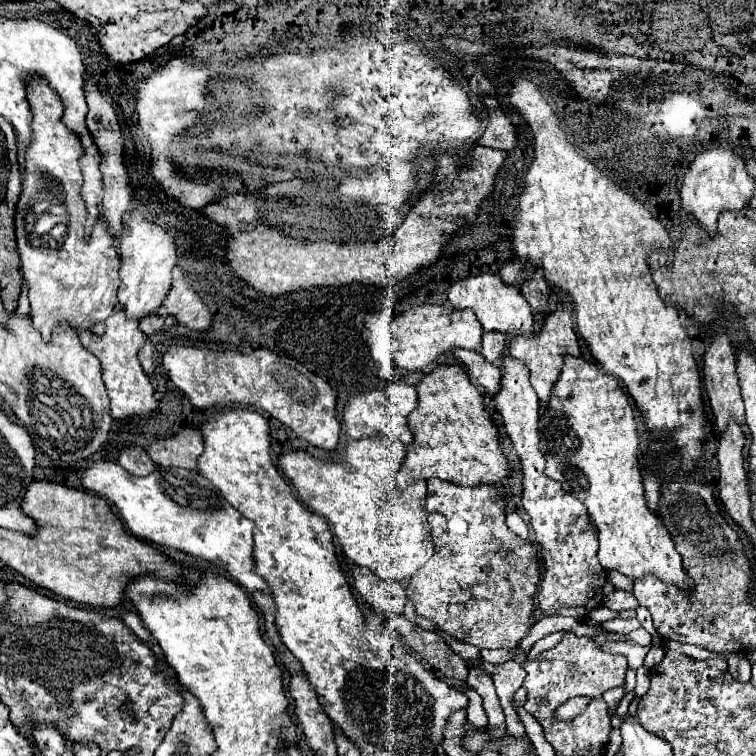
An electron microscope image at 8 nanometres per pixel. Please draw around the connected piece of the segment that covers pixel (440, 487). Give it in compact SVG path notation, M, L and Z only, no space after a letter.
M429 480L425 508L429 512L431 536L437 552L405 588L409 600L415 604L415 614L429 618L449 636L477 648L513 650L537 620L535 594L539 558L535 546L529 540L517 538L507 528L505 504L501 504L497 488L461 488L457 484L445 484L443 480Z

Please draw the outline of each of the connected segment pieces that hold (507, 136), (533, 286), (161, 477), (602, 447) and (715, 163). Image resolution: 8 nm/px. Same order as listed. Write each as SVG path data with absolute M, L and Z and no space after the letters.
M484 97L483 103L488 112L488 124L481 144L501 150L517 148L517 126L504 114L495 97Z
M537 268L533 280L527 280L523 282L521 286L521 294L525 296L525 300L531 304L533 312L535 314L543 314L547 312L547 306L549 306L549 284L545 282L541 270Z
M97 462L93 468L83 472L83 486L85 486L85 490L95 492L97 496L111 502L117 508L119 516L123 518L123 522L131 534L145 538L149 542L155 542L159 546L179 550L205 564L213 564L215 568L225 570L225 574L231 580L235 580L241 588L245 588L251 594L257 590L261 590L263 594L271 594L271 588L267 586L267 582L261 576L257 576L257 572L253 570L253 528L255 528L255 524L249 518L241 516L217 492L217 488L207 478L203 478L199 472L185 470L185 468L159 468L149 478L147 476L137 478L137 476L125 472L125 468L121 468L119 464Z
M565 358L563 372L553 388L549 408L541 414L539 420L541 428L541 450L547 458L545 474L557 480L565 492L581 500L593 522L599 530L599 552L597 558L605 570L615 570L631 580L639 580L641 576L655 576L665 584L673 584L681 588L687 596L693 592L693 580L685 574L681 566L681 556L675 550L675 544L669 532L663 528L661 520L649 510L645 494L643 494L643 480L637 462L637 426L633 418L633 410L625 392L621 390L619 382L601 372L595 364L587 362L585 358Z
M713 148L701 152L689 166L681 186L681 206L709 236L715 236L719 214L743 210L753 198L753 192L753 180L747 176L743 160L725 148Z

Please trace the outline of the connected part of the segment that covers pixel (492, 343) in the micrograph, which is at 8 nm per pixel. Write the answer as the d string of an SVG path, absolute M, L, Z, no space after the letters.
M485 332L483 336L483 348L481 348L481 354L493 364L497 366L499 370L501 368L501 356L503 356L503 350L505 350L505 336L501 332Z

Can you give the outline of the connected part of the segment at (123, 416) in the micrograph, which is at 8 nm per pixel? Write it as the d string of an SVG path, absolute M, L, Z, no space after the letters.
M119 310L119 314L111 314L105 320L105 334L103 336L91 336L89 332L81 332L79 340L89 350L101 360L101 370L103 370L103 382L109 394L109 404L111 404L111 418L115 420L127 420L133 416L139 418L153 418L159 412L159 404L153 398L155 390L145 376L141 362L139 362L139 350L147 342L147 336L153 336L159 330L167 330L171 326L171 318L167 316L149 316L145 320L129 320L125 312Z

